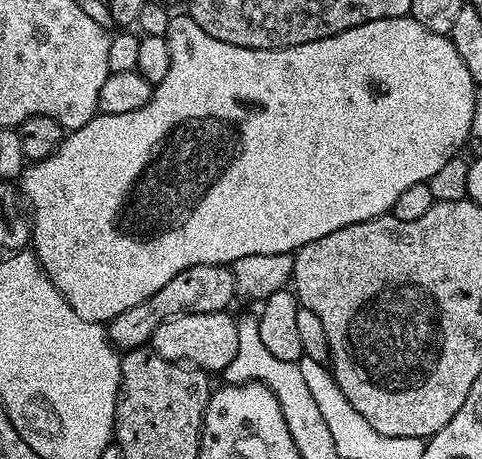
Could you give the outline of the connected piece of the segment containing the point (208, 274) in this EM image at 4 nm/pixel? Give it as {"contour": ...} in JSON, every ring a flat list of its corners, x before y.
{"contour":[[197,264,191,268,180,270,168,286,160,286,152,298,140,302,140,306,132,306,132,310,124,310,124,314,116,314,108,322,110,342,119,350,141,348,149,345,156,326,160,326,171,316,188,314,208,314,209,312,225,312,236,300,234,291,234,273,224,264]]}

